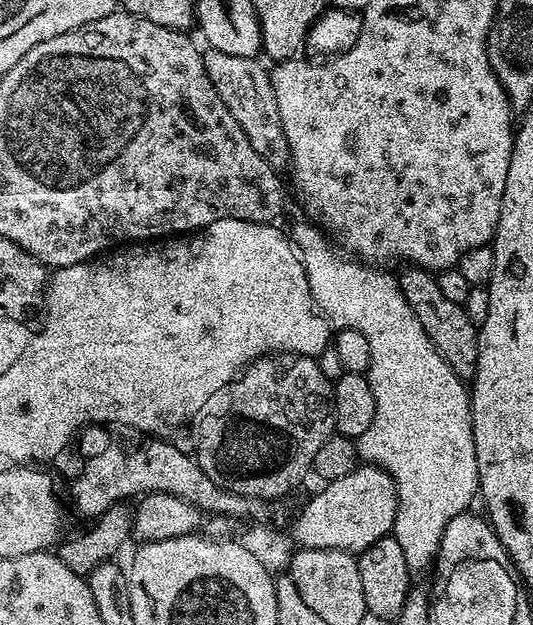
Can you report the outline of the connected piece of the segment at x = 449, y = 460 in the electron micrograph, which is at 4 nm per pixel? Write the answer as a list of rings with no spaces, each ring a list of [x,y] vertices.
[[[378,293],[378,297],[374,297],[374,321],[370,321],[370,325],[366,325],[366,321],[362,321],[360,335],[364,335],[364,339],[368,341],[368,351],[371,352],[370,368],[366,370],[364,376],[370,381],[376,411],[368,431],[364,431],[364,435],[356,438],[358,456],[363,462],[383,469],[394,480],[398,506],[396,507],[396,519],[394,520],[392,535],[404,551],[404,563],[408,563],[411,574],[418,575],[421,569],[426,569],[429,565],[431,568],[431,565],[435,562],[444,535],[444,527],[448,527],[448,523],[452,523],[452,519],[456,519],[456,515],[467,512],[473,506],[470,504],[476,501],[478,468],[476,467],[476,447],[474,446],[474,424],[470,418],[470,393],[463,380],[450,372],[449,364],[434,349],[432,339],[425,333],[424,327],[420,325],[420,319],[413,314],[412,308],[409,307],[402,293],[386,293],[386,297],[382,297],[382,293]]]

